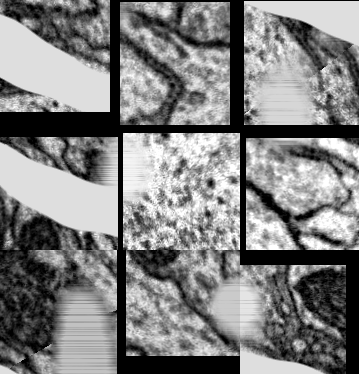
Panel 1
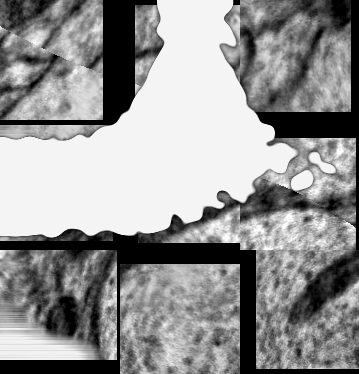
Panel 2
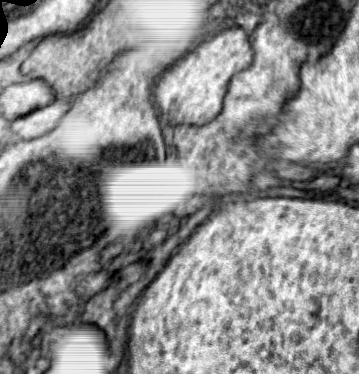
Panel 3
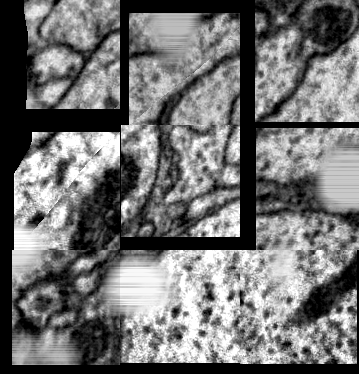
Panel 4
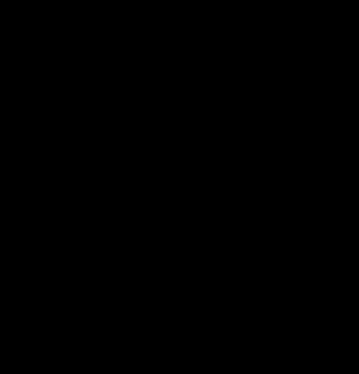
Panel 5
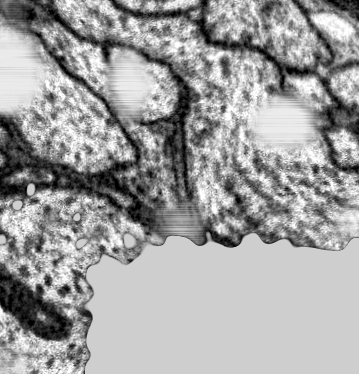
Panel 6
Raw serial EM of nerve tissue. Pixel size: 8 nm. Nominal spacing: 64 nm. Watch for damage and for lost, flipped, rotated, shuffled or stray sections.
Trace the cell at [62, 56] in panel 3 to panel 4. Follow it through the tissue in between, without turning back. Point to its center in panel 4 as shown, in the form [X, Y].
[135, 20]

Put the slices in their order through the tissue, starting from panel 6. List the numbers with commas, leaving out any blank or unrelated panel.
6, 2, 4, 1, 3

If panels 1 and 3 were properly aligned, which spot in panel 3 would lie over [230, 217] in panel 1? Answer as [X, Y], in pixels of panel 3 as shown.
[216, 308]

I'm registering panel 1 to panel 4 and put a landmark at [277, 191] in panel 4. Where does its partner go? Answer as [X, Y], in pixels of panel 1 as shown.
[69, 29]

